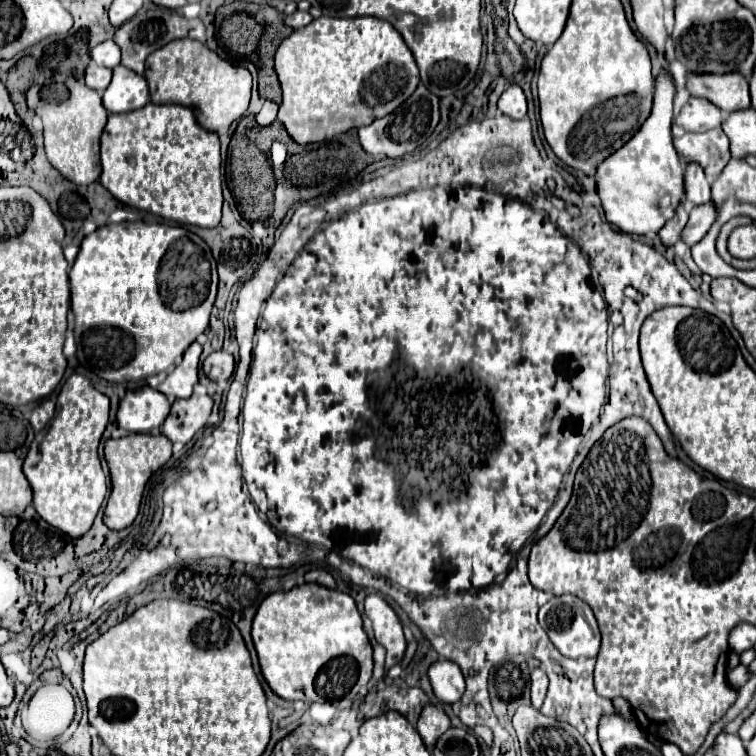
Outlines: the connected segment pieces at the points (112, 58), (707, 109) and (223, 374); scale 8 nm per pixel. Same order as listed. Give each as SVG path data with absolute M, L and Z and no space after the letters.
M104 41L92 49L92 59L102 67L114 69L120 65L120 47L114 41Z
M690 97L686 105L680 109L680 113L674 117L674 123L680 125L684 131L710 131L714 127L722 125L722 113L716 105L712 105L706 99Z
M216 351L210 354L210 357L204 359L202 369L204 375L216 383L226 383L232 377L232 371L235 370L236 362L234 357L224 351Z

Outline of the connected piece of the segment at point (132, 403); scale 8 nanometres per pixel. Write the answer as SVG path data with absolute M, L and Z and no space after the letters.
M144 385L138 389L128 389L120 401L116 421L118 427L130 433L150 433L160 427L168 417L170 403L166 395Z

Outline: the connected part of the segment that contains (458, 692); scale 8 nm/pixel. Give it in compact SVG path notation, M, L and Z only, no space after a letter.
M436 661L432 663L430 671L428 671L434 695L448 705L454 705L462 699L464 695L464 675L460 671L460 667L452 661Z

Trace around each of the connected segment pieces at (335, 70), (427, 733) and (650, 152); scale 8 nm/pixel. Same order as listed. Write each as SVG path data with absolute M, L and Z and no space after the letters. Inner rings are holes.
M318 17L310 25L292 31L276 51L276 73L282 85L278 119L284 123L288 135L300 145L332 139L354 127L358 129L370 125L374 119L390 115L420 83L414 55L406 47L402 35L388 21L378 21L376 17Z
M428 703L428 705L422 709L422 713L420 713L420 719L418 719L416 729L418 729L424 745L432 751L436 739L450 729L450 719L446 717L446 713L444 713L440 707Z
M664 57L662 69L656 77L654 107L650 117L644 121L634 139L630 139L630 143L622 147L622 151L616 151L614 155L610 155L610 159L606 159L606 163L598 165L596 191L600 195L606 221L616 225L624 233L658 233L662 225L674 215L674 207L684 193L684 173L670 133L674 95L676 87L670 73L670 59ZM660 199L668 199L670 205L660 205Z

